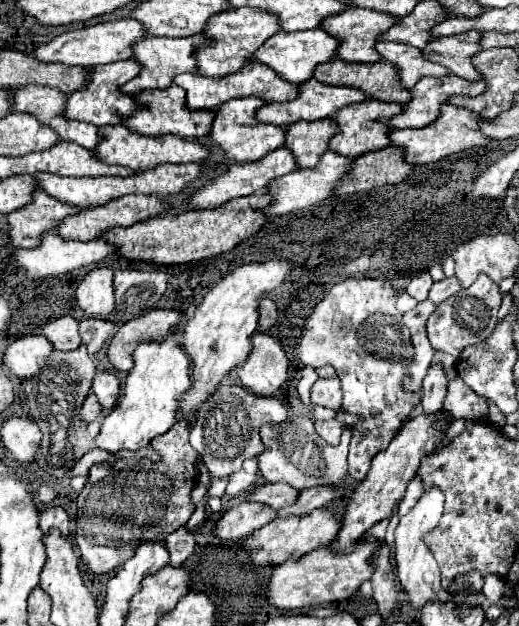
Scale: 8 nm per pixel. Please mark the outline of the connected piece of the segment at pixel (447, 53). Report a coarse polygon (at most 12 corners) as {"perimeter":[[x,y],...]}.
{"perimeter":[[481,32],[439,36],[423,56],[465,80],[481,80],[471,56],[479,52]]}

